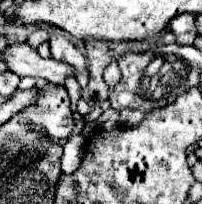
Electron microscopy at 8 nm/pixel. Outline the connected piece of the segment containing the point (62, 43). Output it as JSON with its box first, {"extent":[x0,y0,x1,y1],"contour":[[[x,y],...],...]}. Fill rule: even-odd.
{"extent":[48,35,88,87],"contour":[[[50,35],[48,39],[50,43],[50,53],[52,53],[52,59],[56,61],[62,61],[62,63],[70,63],[72,67],[76,67],[76,71],[80,71],[80,87],[84,87],[88,83],[88,71],[86,71],[86,61],[84,61],[84,55],[82,51],[64,35]]]}

